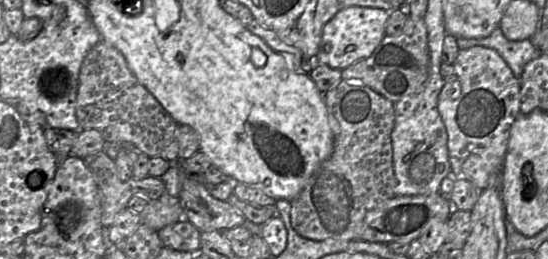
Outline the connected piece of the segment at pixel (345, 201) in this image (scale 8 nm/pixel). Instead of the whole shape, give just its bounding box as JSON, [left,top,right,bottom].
[290,79,396,240]

